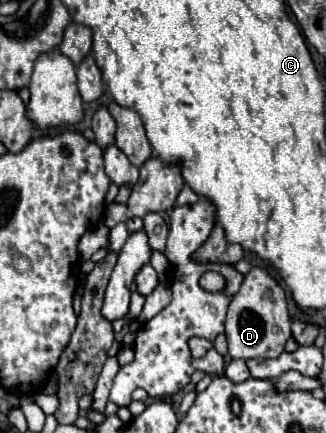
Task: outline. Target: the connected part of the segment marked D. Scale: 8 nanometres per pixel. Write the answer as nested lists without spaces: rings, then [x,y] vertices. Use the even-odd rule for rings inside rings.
[[[251,268],[239,292],[233,296],[227,320],[225,320],[225,336],[229,342],[229,356],[231,358],[277,358],[285,342],[291,336],[291,318],[287,312],[287,300],[283,288],[263,270],[263,268]]]

